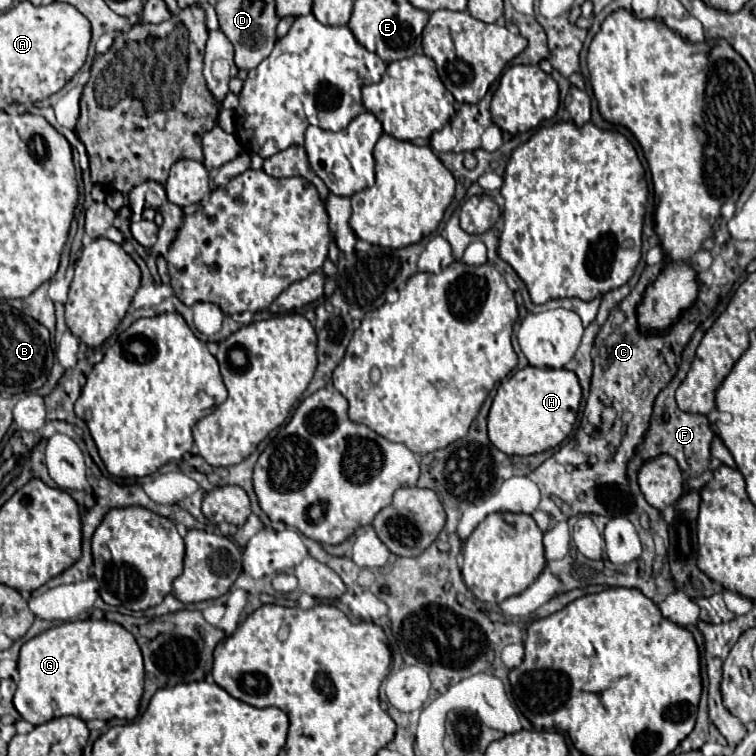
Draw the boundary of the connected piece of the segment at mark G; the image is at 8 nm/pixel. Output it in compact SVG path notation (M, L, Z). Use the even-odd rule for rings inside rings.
M73 621L61 623L33 637L21 647L19 657L19 683L13 697L13 705L21 717L33 725L47 723L55 717L77 715L83 721L91 719L127 719L133 721L139 713L139 701L143 695L143 657L135 637L119 623L103 621Z

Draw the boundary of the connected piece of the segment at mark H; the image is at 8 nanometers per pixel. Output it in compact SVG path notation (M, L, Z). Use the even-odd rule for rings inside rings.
M527 365L501 381L487 419L489 439L499 451L519 457L555 449L573 431L579 401L581 385L573 371Z

